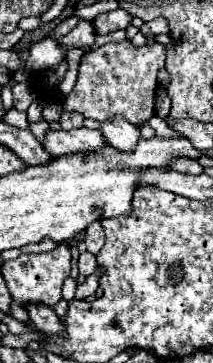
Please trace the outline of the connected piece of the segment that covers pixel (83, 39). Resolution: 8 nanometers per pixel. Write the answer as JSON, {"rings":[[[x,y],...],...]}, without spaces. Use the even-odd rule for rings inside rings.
{"rings":[[[80,21],[70,33],[56,39],[56,43],[64,49],[64,57],[66,57],[66,53],[70,49],[82,49],[86,45],[92,45],[94,39],[96,39],[96,33],[92,29],[92,23],[90,21]]]}

